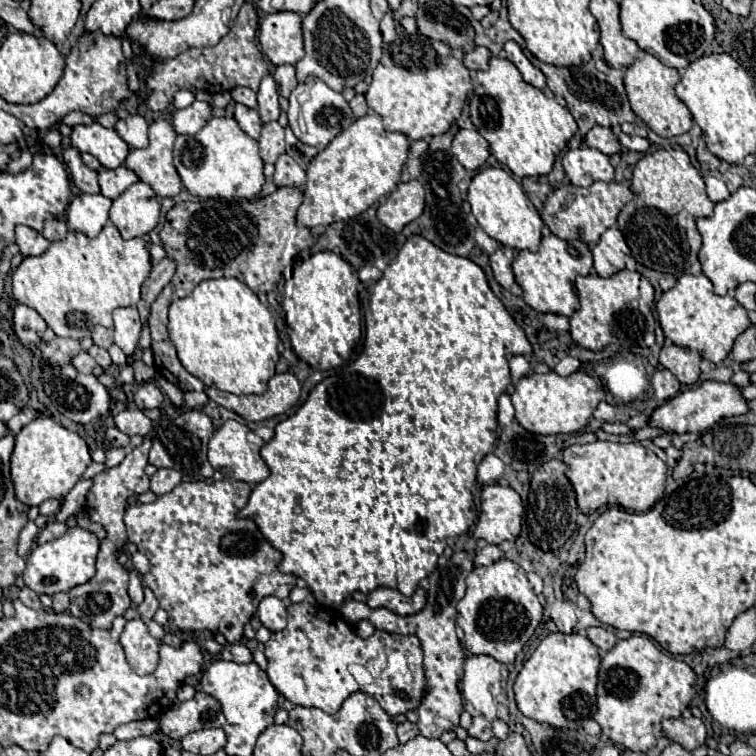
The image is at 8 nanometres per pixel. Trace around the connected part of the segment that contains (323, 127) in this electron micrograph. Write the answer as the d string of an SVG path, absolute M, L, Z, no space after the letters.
M314 80L308 88L308 100L300 106L300 122L306 132L300 134L298 140L316 148L326 148L354 122L354 114L340 92L334 92L322 80Z

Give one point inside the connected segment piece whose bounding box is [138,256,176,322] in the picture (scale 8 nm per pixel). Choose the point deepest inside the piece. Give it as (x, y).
(161, 273)

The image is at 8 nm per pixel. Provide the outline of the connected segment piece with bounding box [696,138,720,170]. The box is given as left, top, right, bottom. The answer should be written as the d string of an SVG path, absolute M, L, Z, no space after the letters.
M698 138L696 156L698 156L698 162L702 164L702 170L716 170L720 166L720 160L708 152L708 148L706 148L706 144L704 144L702 138Z

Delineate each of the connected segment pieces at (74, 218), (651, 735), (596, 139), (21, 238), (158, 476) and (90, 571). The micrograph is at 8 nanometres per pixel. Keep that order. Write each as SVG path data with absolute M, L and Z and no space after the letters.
M78 194L68 206L66 222L72 230L94 238L108 222L110 206L112 200L102 194Z
M630 636L620 640L604 654L598 672L598 710L594 720L602 728L602 736L632 752L648 752L662 736L660 722L664 718L680 718L694 696L694 670L664 652L660 652L648 636Z
M596 126L596 128L592 128L592 130L586 134L584 140L586 140L586 144L588 144L590 148L596 148L596 150L608 154L608 156L622 152L622 146L620 146L616 134L612 132L612 128Z
M16 226L16 244L20 248L20 254L26 256L42 256L50 242L44 240L44 236L28 226Z
M160 468L152 478L150 478L150 490L156 494L156 496L162 496L162 494L168 494L174 486L178 486L182 482L182 474L176 472L176 470L164 470Z
M68 528L68 532L60 540L46 542L44 546L36 546L30 556L26 558L26 570L22 574L26 586L34 590L36 594L56 594L56 592L68 592L74 586L80 586L88 582L94 574L94 562L98 554L100 540L96 534L82 530L82 528Z

